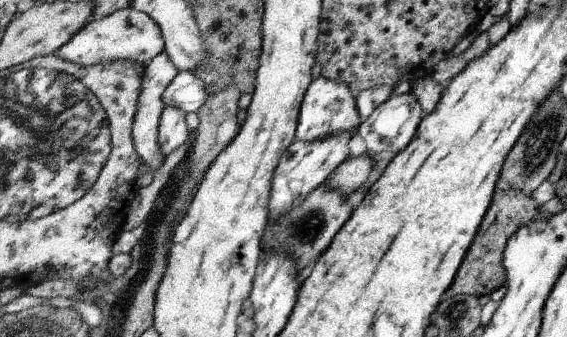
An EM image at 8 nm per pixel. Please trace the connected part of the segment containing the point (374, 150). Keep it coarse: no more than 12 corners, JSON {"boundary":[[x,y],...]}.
{"boundary":[[411,91],[357,128],[371,157],[400,153],[425,113]]}

